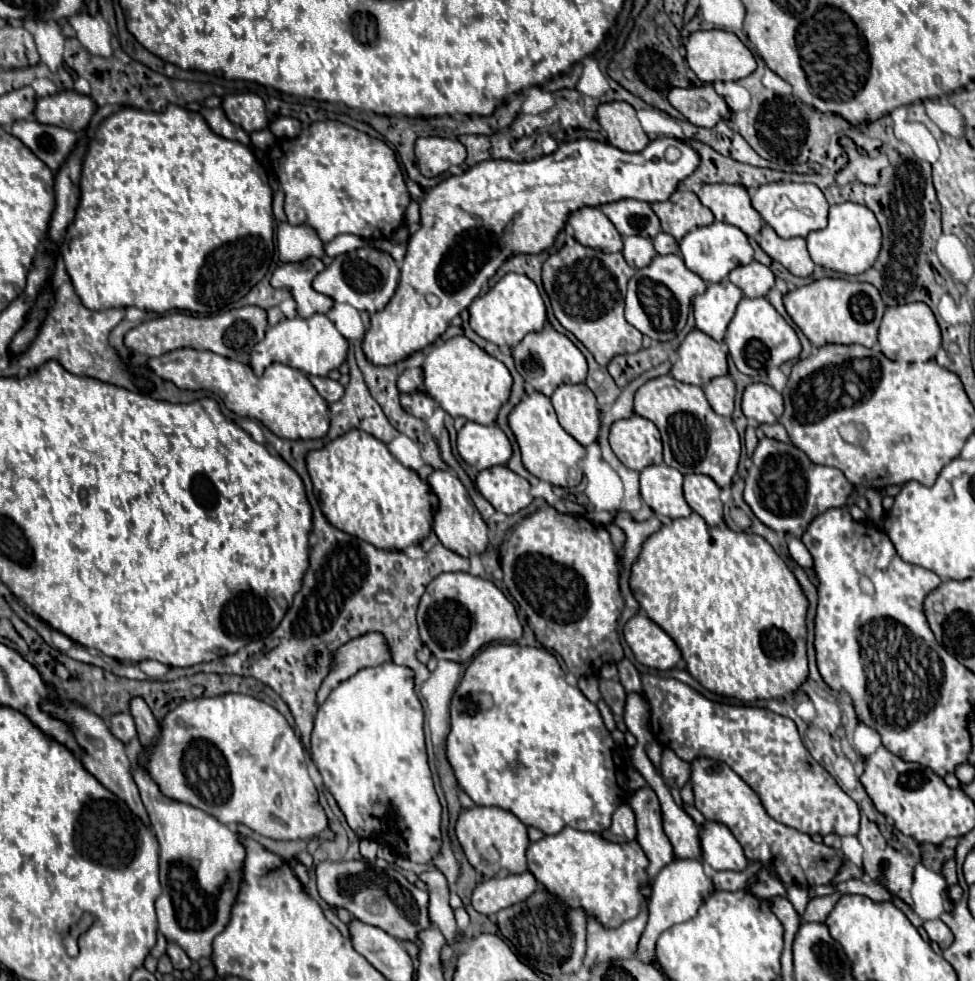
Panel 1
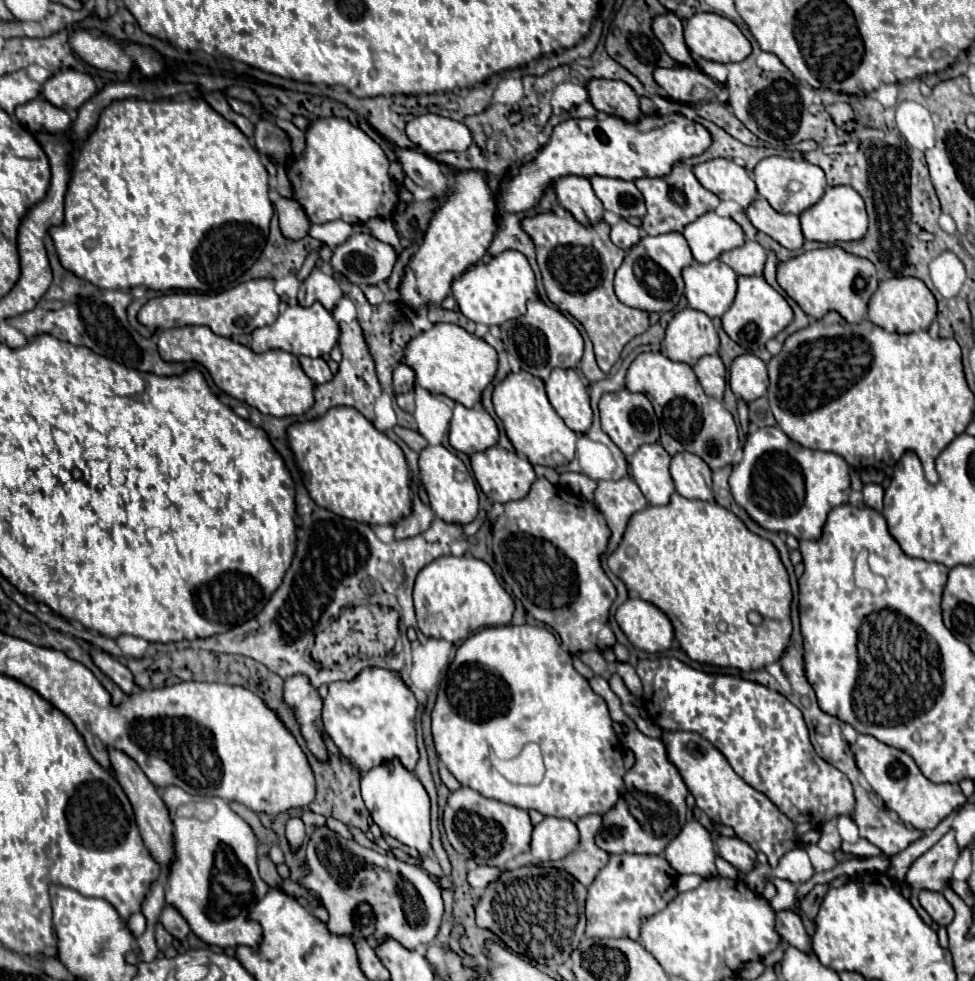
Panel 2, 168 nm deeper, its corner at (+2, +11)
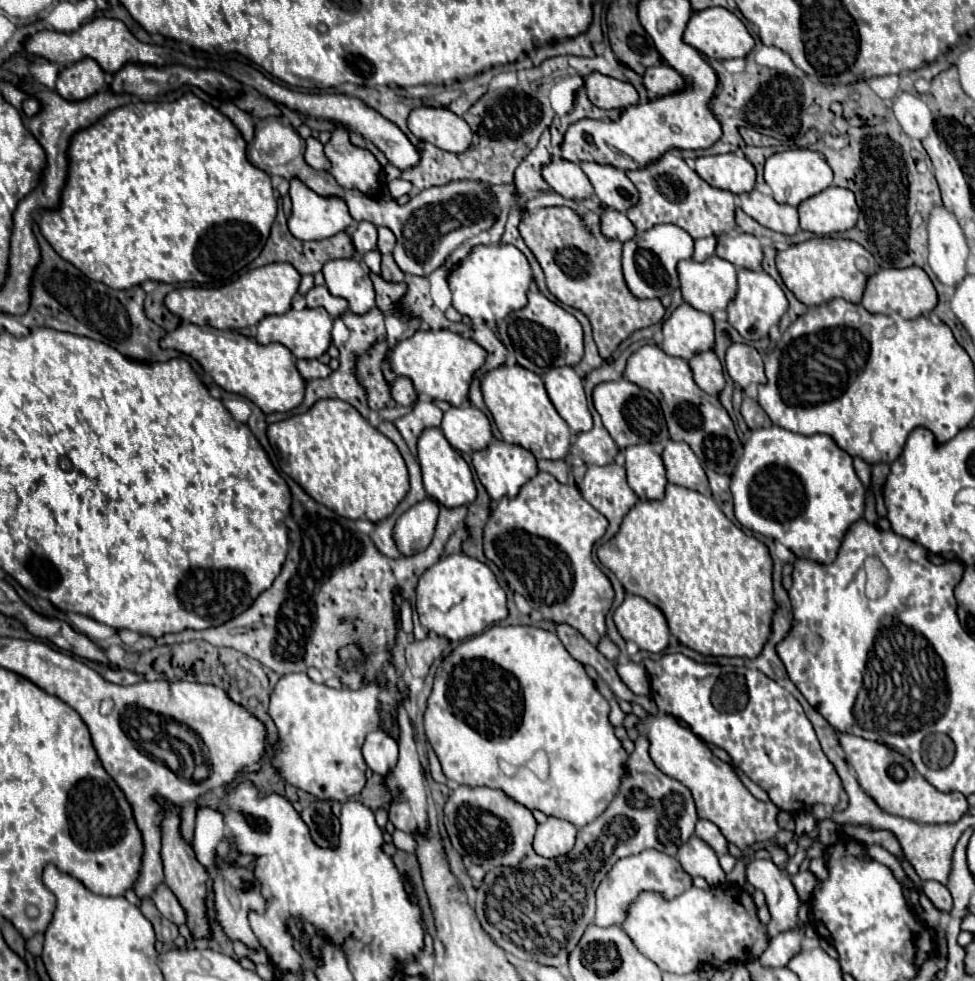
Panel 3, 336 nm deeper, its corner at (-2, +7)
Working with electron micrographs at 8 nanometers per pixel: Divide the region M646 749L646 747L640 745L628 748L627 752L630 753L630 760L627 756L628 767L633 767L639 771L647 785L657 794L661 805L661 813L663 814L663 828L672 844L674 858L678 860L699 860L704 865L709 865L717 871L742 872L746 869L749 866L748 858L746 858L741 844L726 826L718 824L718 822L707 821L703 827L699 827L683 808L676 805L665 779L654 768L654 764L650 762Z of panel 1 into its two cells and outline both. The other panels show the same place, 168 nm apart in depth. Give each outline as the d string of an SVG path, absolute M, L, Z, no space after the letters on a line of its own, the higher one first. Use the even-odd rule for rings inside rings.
M640 745L628 748L627 752L630 753L630 760L627 756L628 767L633 767L639 771L645 779L647 785L650 786L657 794L657 798L659 798L659 803L661 805L661 813L663 814L663 828L672 844L674 858L678 860L699 860L702 862L702 848L699 843L699 833L701 831L701 827L695 824L694 820L692 820L690 815L687 814L683 808L676 805L676 802L672 799L672 794L670 793L671 791L669 787L667 787L667 783L665 783L665 779L663 779L661 774L657 772L656 768L654 768L654 764L650 762L650 758L646 754L646 749L646 747Z
M707 821L699 833L702 863L717 871L742 872L749 866L741 844L722 824Z

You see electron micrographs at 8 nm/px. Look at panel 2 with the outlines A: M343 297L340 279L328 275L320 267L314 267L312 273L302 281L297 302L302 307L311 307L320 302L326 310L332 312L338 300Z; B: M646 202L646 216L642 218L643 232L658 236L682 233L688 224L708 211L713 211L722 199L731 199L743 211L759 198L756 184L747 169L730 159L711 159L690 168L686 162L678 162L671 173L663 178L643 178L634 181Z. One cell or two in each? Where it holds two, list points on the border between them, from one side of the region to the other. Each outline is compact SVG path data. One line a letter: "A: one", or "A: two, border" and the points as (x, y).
A: one
B: two, border (693, 168), (692, 171), (695, 178), (720, 200)

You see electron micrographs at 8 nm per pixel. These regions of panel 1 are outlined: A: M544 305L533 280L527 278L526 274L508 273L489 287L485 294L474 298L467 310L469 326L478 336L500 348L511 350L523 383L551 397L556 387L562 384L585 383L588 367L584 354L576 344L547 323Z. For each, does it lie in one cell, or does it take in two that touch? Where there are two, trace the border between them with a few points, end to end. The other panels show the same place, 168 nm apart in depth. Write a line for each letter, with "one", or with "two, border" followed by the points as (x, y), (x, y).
A: two, border (547, 324), (535, 332), (529, 332), (515, 345), (508, 348)

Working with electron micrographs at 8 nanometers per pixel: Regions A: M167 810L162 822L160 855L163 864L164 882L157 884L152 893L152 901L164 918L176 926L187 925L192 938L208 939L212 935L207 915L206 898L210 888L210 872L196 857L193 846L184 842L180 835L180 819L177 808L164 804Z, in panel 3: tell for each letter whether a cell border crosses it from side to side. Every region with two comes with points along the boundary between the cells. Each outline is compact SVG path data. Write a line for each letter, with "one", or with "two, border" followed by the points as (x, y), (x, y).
A: two, border (163, 882), (183, 909), (185, 923)

